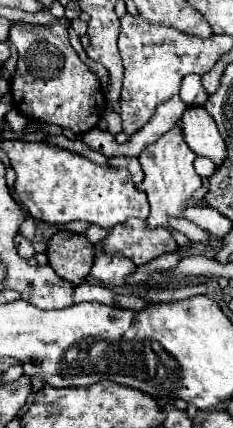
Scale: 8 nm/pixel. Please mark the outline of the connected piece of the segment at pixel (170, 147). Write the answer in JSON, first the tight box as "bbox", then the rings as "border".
{"bbox":[137,122,201,246],"border":[[[177,122],[167,134],[163,134],[163,138],[151,142],[141,154],[139,154],[139,162],[141,162],[141,168],[145,172],[145,178],[143,182],[137,186],[141,190],[147,192],[149,196],[149,204],[151,204],[151,214],[147,218],[149,226],[155,228],[155,226],[165,226],[173,238],[177,240],[179,246],[185,246],[187,242],[187,236],[175,232],[169,228],[167,220],[171,216],[175,218],[181,218],[181,210],[187,206],[187,200],[191,200],[191,194],[201,188],[201,176],[195,172],[193,168],[193,160],[195,160],[195,154],[189,150],[187,142],[183,140],[183,130],[181,130],[181,122]]]}

